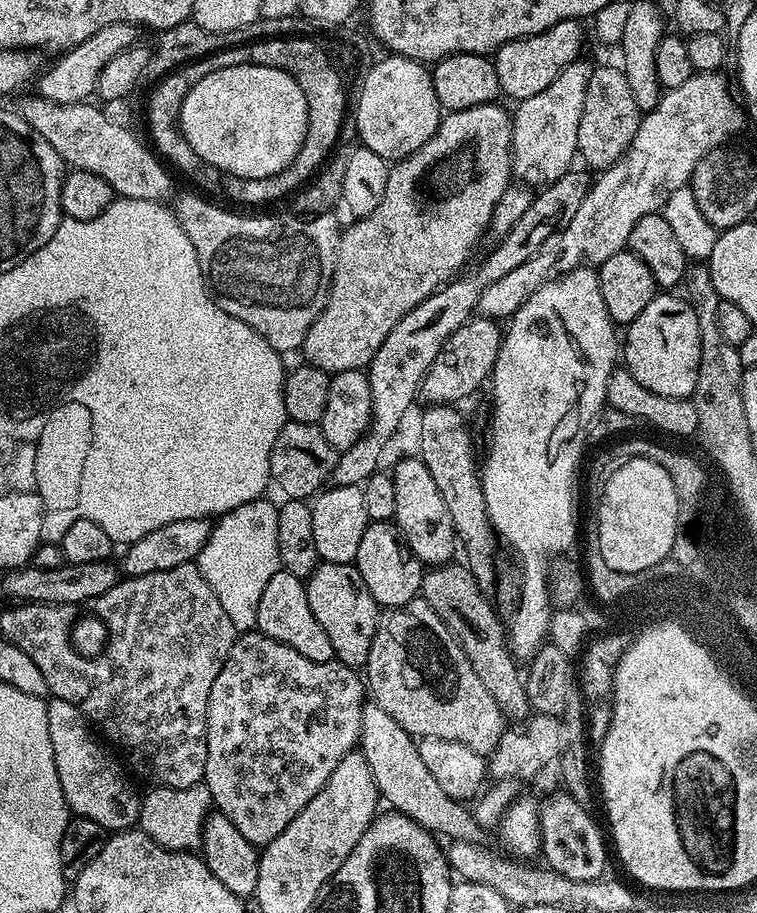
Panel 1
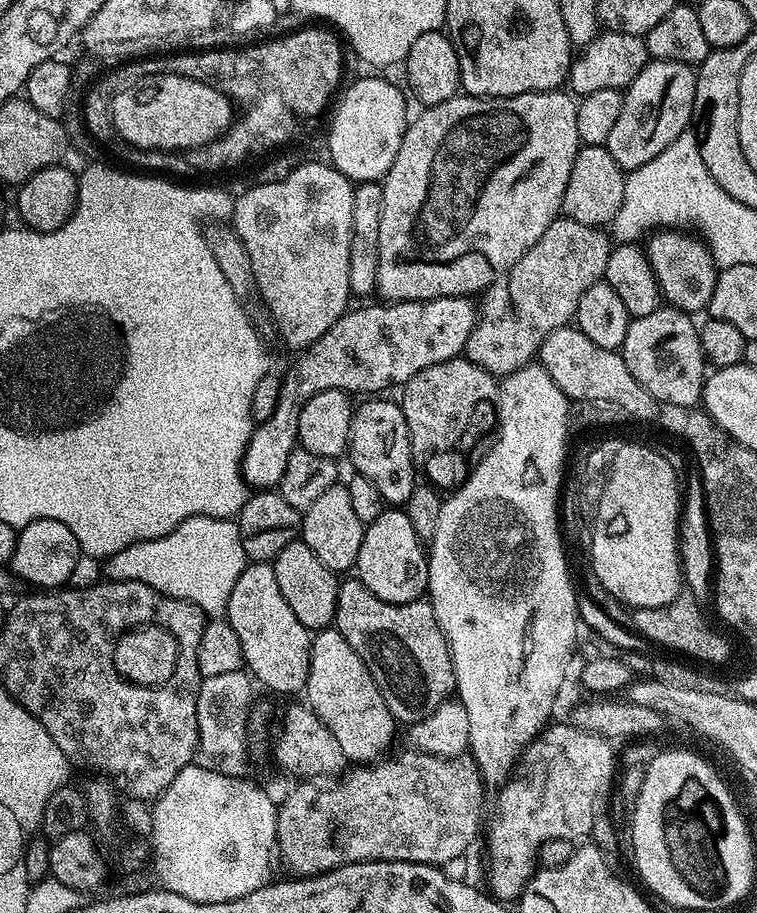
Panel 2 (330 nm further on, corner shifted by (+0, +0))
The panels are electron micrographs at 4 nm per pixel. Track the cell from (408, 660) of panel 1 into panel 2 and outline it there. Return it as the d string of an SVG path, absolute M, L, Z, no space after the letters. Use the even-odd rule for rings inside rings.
M340 580L338 600L336 602L335 628L354 646L354 650L366 662L366 670L374 678L382 698L386 698L386 706L390 706L390 714L401 725L411 726L430 710L434 710L443 700L453 695L456 687L456 675L452 669L452 655L448 649L448 639L442 634L438 622L434 618L434 610L427 599L421 598L409 604L387 604L359 580Z

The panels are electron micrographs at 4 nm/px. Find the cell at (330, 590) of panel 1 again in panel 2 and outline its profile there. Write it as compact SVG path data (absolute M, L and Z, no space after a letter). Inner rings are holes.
M303 539L290 541L275 560L271 561L271 565L274 578L278 578L278 590L282 590L282 598L286 598L290 610L294 610L302 626L309 630L319 630L329 627L335 621L340 580L337 573L331 572L326 566L322 566L322 562L318 562L314 550L310 550L310 546L306 546Z

